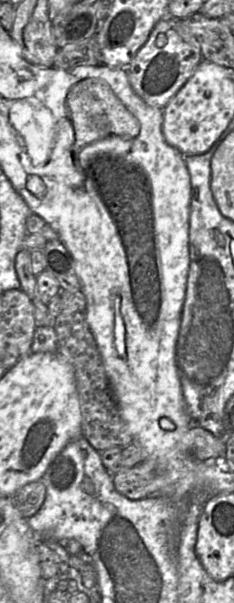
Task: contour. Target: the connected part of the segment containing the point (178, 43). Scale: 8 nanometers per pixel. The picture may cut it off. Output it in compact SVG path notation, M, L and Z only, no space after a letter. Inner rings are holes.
M164 17L156 23L146 43L127 66L127 75L134 92L148 105L164 109L190 79L203 60L198 42L182 30L182 19Z

